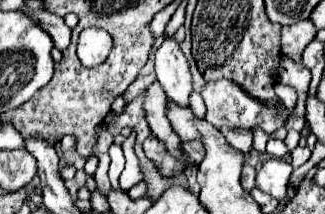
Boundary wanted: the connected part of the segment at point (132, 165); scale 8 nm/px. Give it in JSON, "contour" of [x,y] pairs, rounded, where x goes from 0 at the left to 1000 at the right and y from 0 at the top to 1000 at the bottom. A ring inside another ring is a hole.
{"contour":[[[406,607],[406,626],[375,673],[385,729],[382,804],[369,813],[369,879],[382,897],[394,897],[394,879],[418,869],[437,841],[437,804],[431,794],[428,748],[412,710],[418,617]]]}

